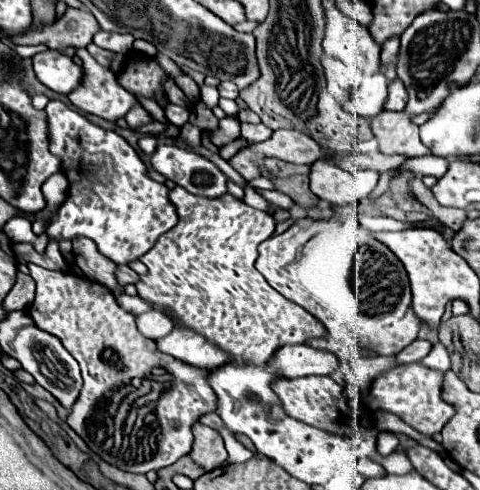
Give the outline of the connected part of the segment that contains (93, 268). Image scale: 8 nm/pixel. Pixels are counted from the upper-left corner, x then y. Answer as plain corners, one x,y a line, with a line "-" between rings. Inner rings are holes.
78,237
78,239
72,239
72,245
74,245
72,249
74,265
88,279
98,281
110,291
116,291
120,287
116,279
116,265
96,249
94,241
88,241
86,237

